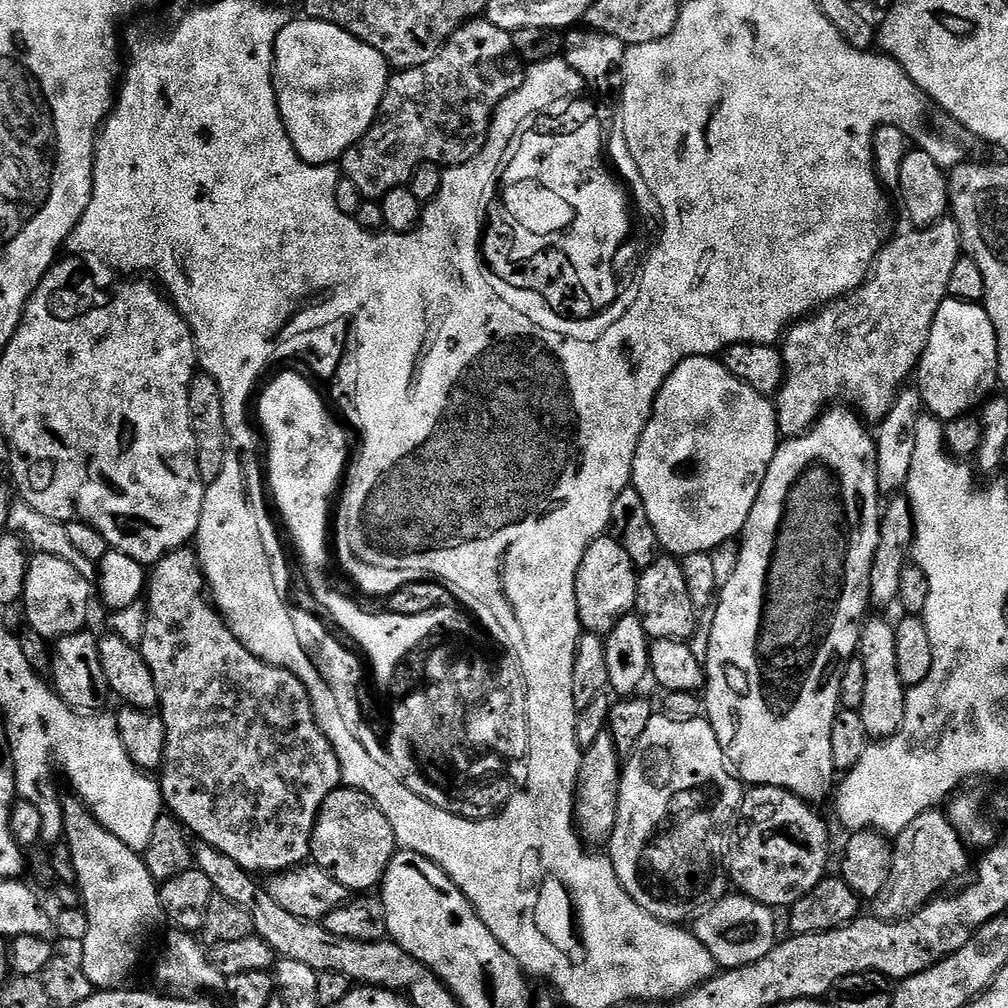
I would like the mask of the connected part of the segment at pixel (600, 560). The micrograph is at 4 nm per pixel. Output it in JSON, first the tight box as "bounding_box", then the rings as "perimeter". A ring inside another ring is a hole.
{"bounding_box":[575,534,638,635],"perimeter":[[[605,534],[587,547],[575,574],[575,602],[581,627],[596,635],[607,635],[623,616],[634,609],[637,598],[638,569],[630,561],[630,554],[616,539]]]}

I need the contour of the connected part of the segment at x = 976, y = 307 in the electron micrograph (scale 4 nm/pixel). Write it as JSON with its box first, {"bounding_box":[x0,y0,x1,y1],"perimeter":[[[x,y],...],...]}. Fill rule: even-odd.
{"bounding_box":[918,300,998,422],"perimeter":[[[944,300],[942,306],[938,306],[918,369],[920,399],[927,415],[941,422],[969,415],[972,407],[976,403],[979,405],[992,387],[997,387],[997,370],[998,338],[994,334],[994,322],[990,322],[990,314],[983,303]]]}

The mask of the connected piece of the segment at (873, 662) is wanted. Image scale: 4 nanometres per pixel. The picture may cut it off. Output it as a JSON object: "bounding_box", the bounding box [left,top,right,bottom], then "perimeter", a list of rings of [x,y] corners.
{"bounding_box":[858,619,906,742],"perimeter":[[[865,619],[860,629],[858,658],[866,670],[860,717],[866,726],[866,734],[873,741],[879,742],[893,736],[904,721],[904,697],[906,685],[898,678],[898,657],[894,647],[896,629],[884,620]]]}

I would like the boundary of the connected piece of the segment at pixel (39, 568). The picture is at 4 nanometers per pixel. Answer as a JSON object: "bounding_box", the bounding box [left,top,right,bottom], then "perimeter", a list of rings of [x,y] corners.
{"bounding_box":[22,552,94,642],"perimeter":[[[37,552],[29,559],[22,607],[28,615],[27,627],[38,630],[49,642],[62,636],[85,631],[88,603],[94,600],[94,588],[68,561],[51,552]]]}

